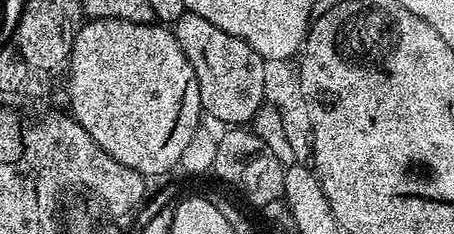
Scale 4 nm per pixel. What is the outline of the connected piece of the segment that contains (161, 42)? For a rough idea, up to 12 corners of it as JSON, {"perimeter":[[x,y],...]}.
{"perimeter":[[89,19],[70,115],[145,178],[201,127],[194,66],[159,23]]}

